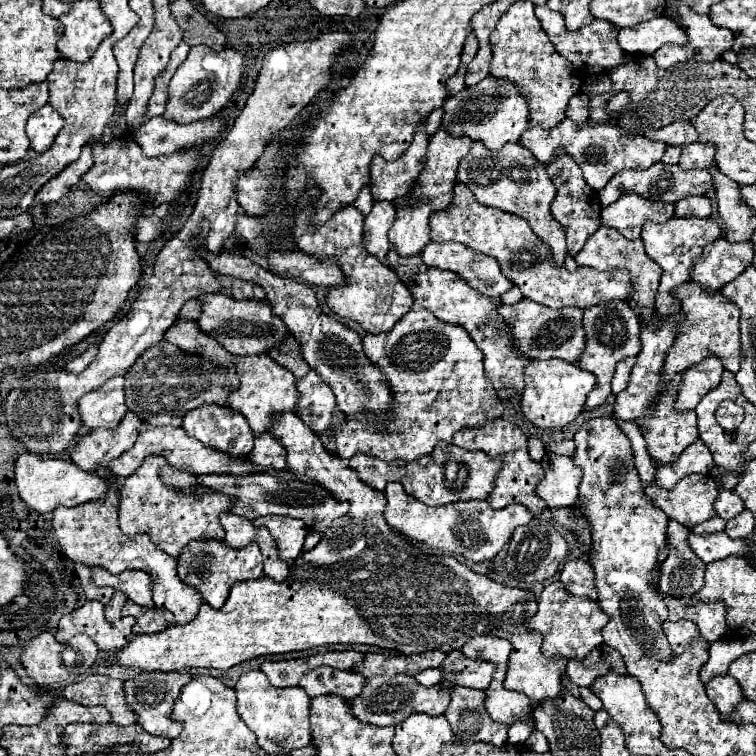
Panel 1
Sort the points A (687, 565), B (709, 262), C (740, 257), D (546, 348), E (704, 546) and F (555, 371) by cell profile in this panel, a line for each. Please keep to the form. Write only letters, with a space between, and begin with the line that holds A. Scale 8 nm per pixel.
A
B C
D
E
F

